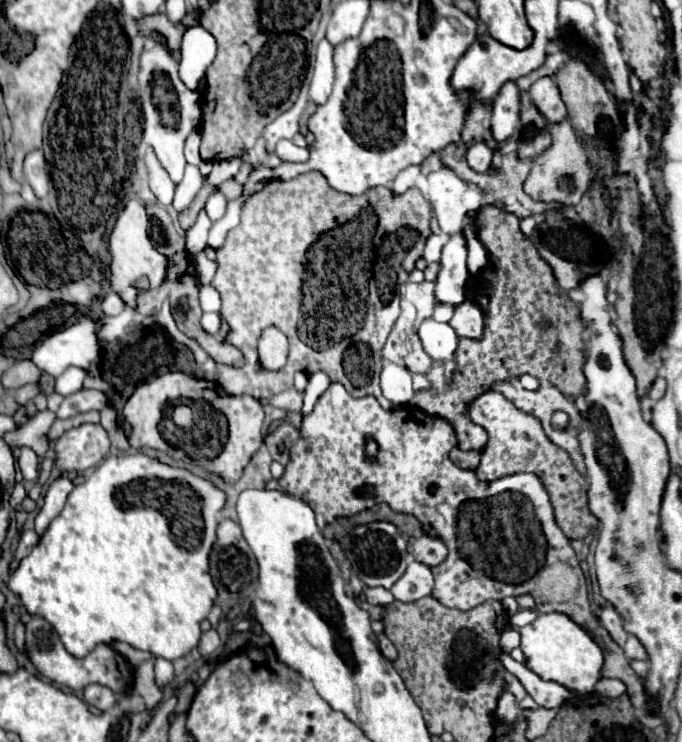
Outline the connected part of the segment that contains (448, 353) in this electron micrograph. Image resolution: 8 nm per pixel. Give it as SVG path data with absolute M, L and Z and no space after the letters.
M427 318L419 324L417 334L421 338L421 344L423 344L425 352L433 360L437 360L437 362L453 360L459 338L449 324L441 324L441 322L435 322L433 318Z

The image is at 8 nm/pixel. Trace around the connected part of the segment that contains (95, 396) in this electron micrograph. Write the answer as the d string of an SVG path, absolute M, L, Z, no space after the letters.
M81 390L63 400L57 410L57 418L71 418L89 410L103 410L107 406L107 396L99 390Z

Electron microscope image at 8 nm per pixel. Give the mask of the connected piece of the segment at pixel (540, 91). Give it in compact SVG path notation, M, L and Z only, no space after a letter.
M543 76L539 78L531 88L529 94L533 98L533 104L539 108L539 112L549 120L549 122L561 122L567 118L565 104L561 100L559 88L555 86L553 78Z

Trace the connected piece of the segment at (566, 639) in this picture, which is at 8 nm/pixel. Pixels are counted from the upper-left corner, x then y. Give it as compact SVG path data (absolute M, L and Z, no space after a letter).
M549 612L539 614L535 622L521 628L521 650L525 654L525 664L543 680L559 682L561 686L587 694L593 692L597 680L601 678L603 652L595 640L579 628L567 614Z

